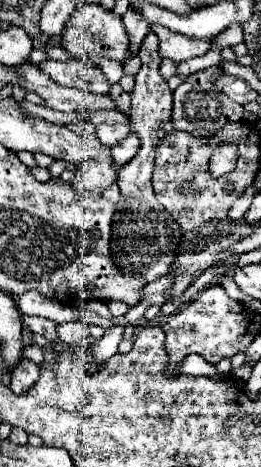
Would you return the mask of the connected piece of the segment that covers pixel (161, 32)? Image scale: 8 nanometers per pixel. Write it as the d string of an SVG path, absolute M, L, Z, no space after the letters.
M154 25L152 31L160 39L160 55L170 57L174 61L186 61L204 55L212 45L212 41L198 41L182 37L180 33L170 33L168 29L162 29L162 25Z

